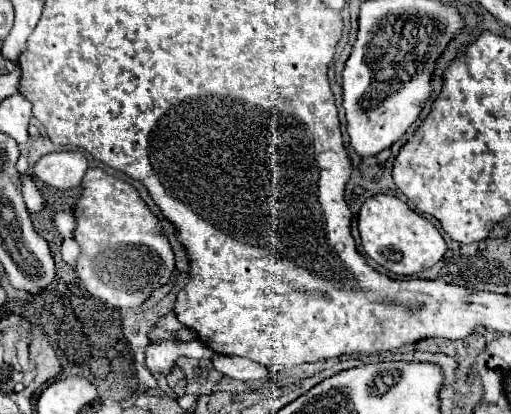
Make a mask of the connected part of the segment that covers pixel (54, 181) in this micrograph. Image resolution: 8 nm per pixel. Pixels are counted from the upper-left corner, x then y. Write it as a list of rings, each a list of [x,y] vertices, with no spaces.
[[[82,152],[46,154],[34,166],[34,174],[44,184],[60,190],[80,186],[86,170],[88,170],[88,160]]]

